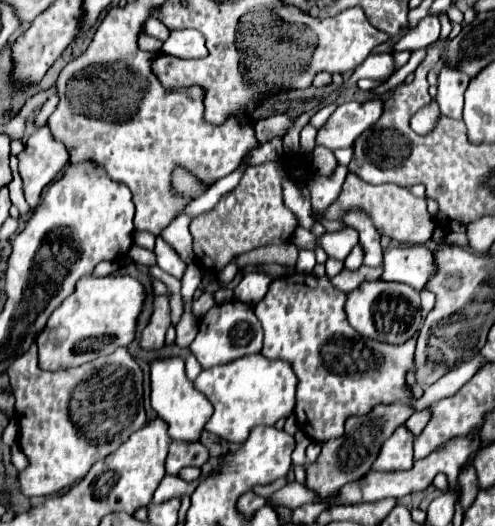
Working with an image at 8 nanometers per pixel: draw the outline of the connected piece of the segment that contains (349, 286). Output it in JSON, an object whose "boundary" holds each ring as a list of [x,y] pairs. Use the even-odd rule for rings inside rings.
{"boundary":[[[360,266],[358,270],[342,270],[338,276],[332,278],[334,286],[338,286],[342,292],[352,292],[358,288],[364,280],[378,280],[382,276],[382,268],[368,268]]]}

